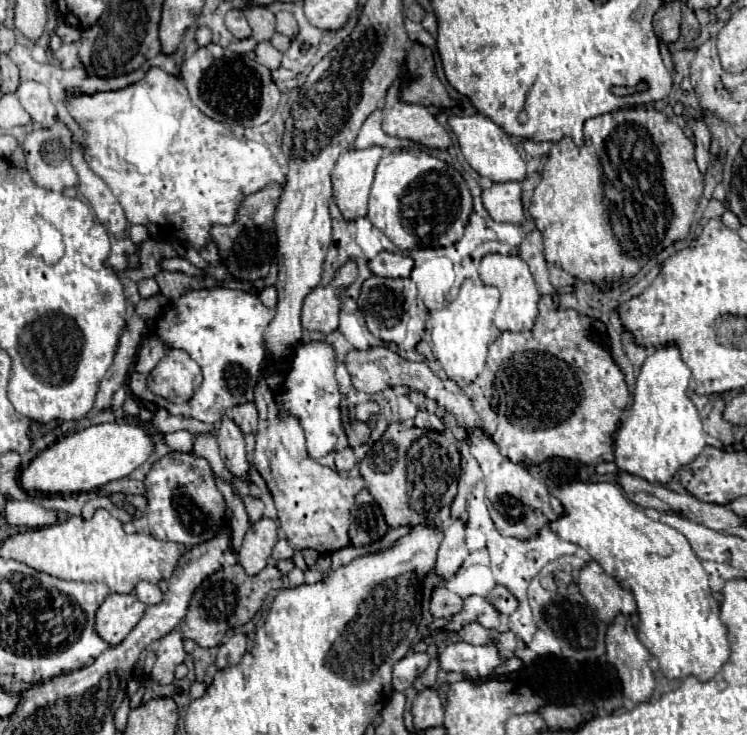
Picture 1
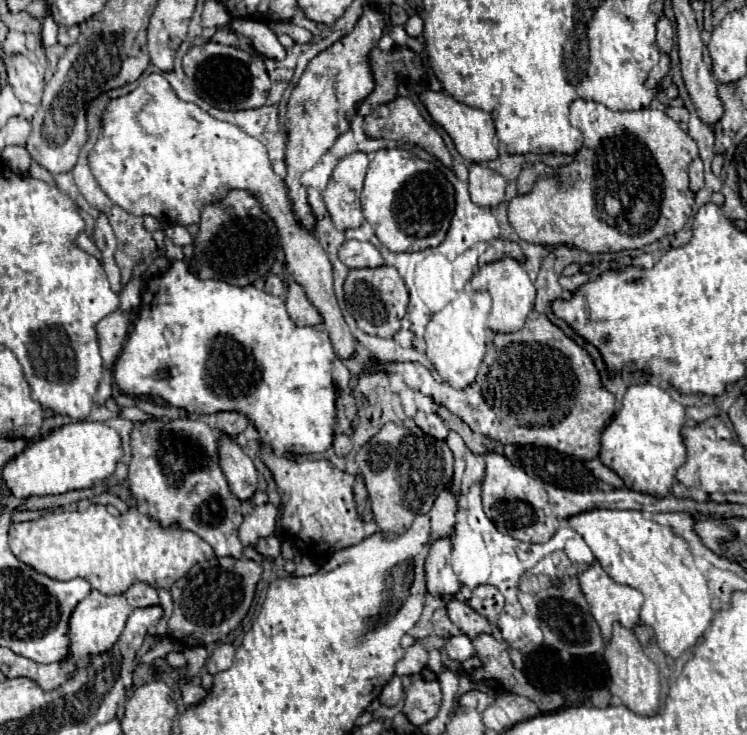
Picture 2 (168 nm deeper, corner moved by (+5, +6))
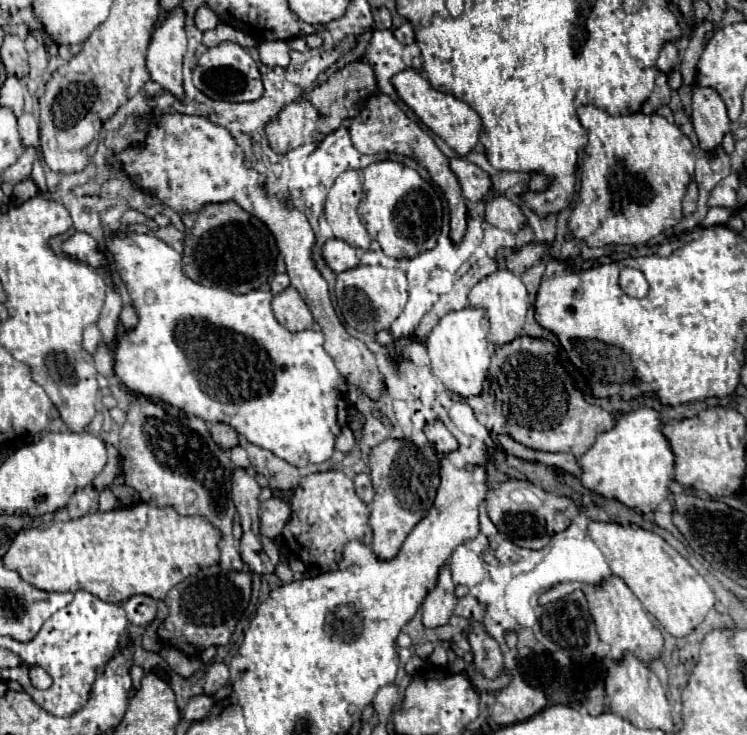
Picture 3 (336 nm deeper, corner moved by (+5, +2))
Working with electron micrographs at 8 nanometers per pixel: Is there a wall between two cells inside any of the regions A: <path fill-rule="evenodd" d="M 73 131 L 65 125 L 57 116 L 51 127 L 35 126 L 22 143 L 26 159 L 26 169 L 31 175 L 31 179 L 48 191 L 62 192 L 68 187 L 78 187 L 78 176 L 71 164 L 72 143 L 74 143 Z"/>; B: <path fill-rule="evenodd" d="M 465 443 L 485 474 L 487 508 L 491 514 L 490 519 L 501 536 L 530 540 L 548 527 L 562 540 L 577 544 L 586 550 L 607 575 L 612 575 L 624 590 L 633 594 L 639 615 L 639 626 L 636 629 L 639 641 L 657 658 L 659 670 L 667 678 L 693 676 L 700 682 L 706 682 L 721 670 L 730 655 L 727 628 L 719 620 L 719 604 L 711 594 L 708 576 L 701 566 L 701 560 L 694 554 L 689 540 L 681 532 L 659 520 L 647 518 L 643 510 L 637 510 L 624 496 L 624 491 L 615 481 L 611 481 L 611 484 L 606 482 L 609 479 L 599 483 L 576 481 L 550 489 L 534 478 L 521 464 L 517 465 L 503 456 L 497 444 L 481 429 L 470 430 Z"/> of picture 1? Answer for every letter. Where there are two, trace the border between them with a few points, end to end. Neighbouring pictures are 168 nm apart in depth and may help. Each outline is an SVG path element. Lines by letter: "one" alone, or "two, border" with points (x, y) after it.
A: one
B: two, border (552, 489), (551, 493), (560, 502), (563, 513), (548, 527)

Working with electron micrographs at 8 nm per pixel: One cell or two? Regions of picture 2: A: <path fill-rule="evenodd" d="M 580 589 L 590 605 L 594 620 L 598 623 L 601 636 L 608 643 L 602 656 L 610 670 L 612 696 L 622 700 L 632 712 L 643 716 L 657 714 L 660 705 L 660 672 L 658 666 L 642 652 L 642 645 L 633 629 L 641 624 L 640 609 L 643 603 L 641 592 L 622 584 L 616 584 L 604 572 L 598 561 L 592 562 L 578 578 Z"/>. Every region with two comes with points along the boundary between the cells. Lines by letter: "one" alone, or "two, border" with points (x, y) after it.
A: two, border (632, 629), (625, 627), (617, 621), (612, 626), (608, 642)

